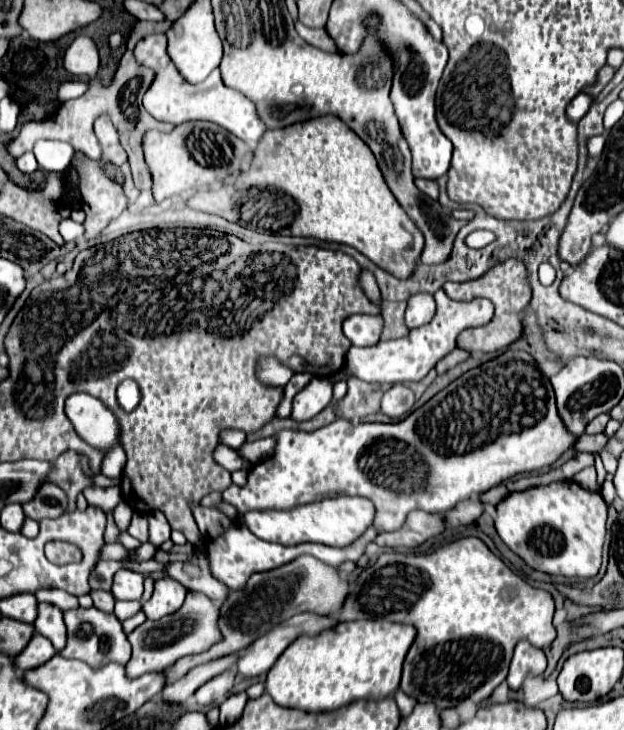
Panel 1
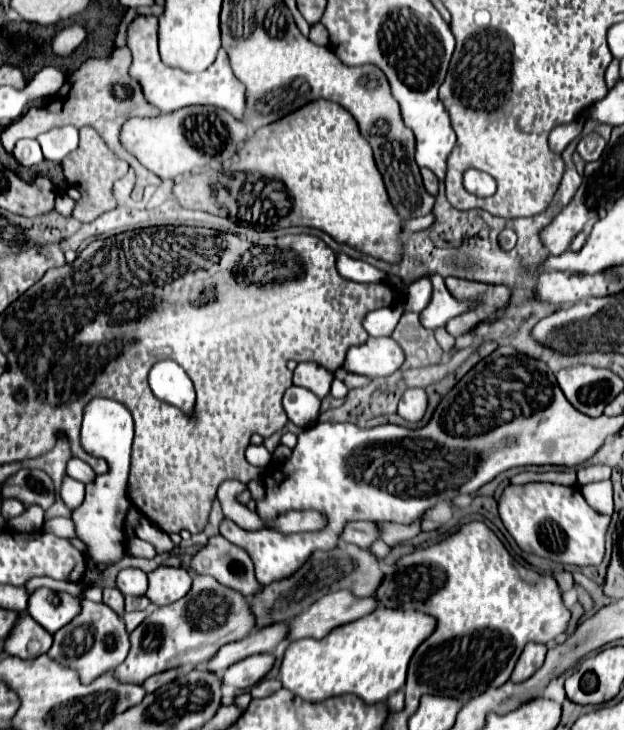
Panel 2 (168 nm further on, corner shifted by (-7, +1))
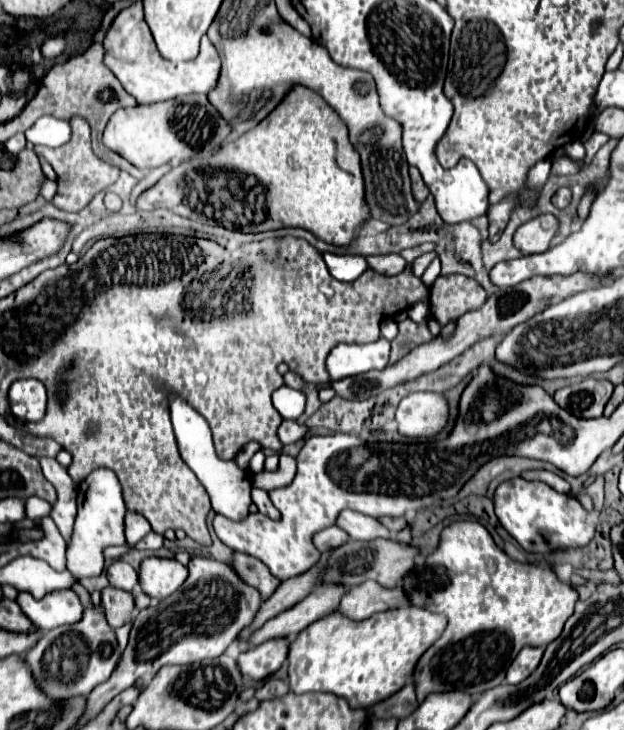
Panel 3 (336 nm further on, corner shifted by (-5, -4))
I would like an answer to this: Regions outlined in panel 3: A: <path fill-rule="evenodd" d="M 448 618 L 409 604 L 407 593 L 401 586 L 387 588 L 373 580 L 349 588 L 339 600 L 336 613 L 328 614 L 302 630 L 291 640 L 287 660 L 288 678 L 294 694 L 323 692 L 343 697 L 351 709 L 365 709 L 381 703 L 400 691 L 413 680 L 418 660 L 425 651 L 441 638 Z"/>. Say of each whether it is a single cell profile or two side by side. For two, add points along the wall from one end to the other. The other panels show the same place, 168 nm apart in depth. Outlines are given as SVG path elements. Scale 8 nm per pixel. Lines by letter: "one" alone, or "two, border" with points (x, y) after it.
A: two, border (408, 604), (381, 610), (363, 619), (352, 619), (342, 613), (336, 613)

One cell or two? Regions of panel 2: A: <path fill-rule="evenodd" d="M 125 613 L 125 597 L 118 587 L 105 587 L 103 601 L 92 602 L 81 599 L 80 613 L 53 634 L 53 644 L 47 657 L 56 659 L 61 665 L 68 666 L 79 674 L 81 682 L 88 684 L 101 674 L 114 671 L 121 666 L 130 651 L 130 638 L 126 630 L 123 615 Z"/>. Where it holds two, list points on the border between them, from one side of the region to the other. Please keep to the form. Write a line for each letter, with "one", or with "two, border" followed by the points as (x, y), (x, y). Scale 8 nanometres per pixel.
A: two, border (102, 603), (111, 607), (122, 617)

